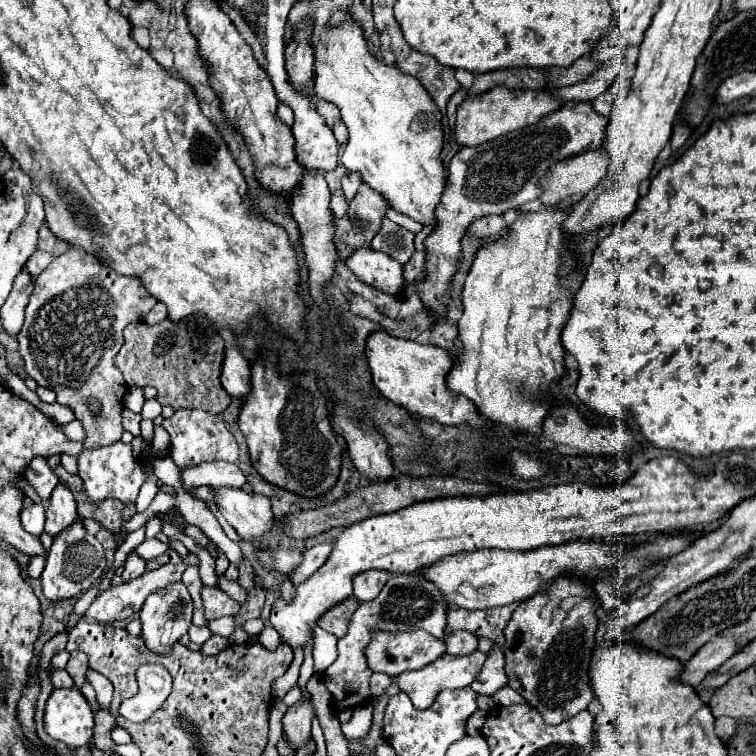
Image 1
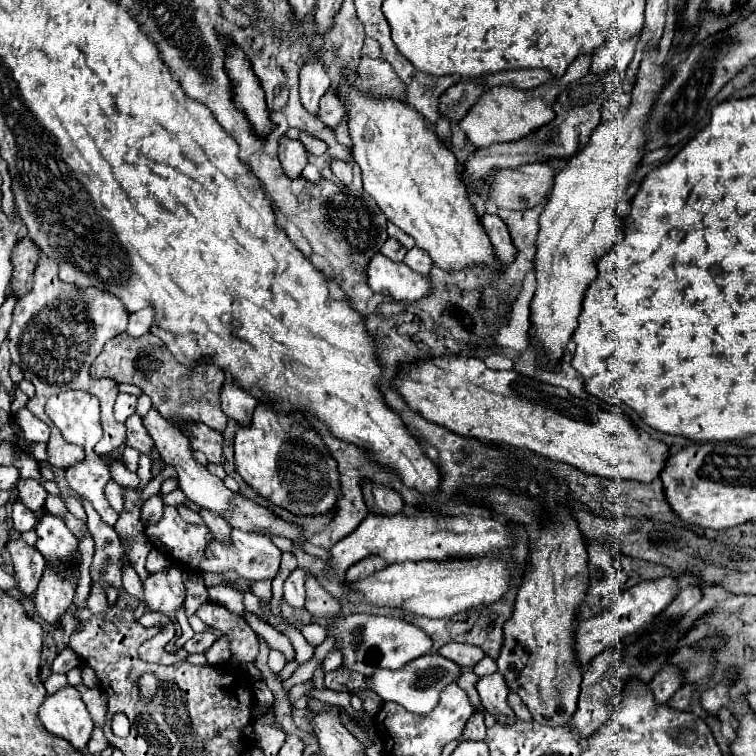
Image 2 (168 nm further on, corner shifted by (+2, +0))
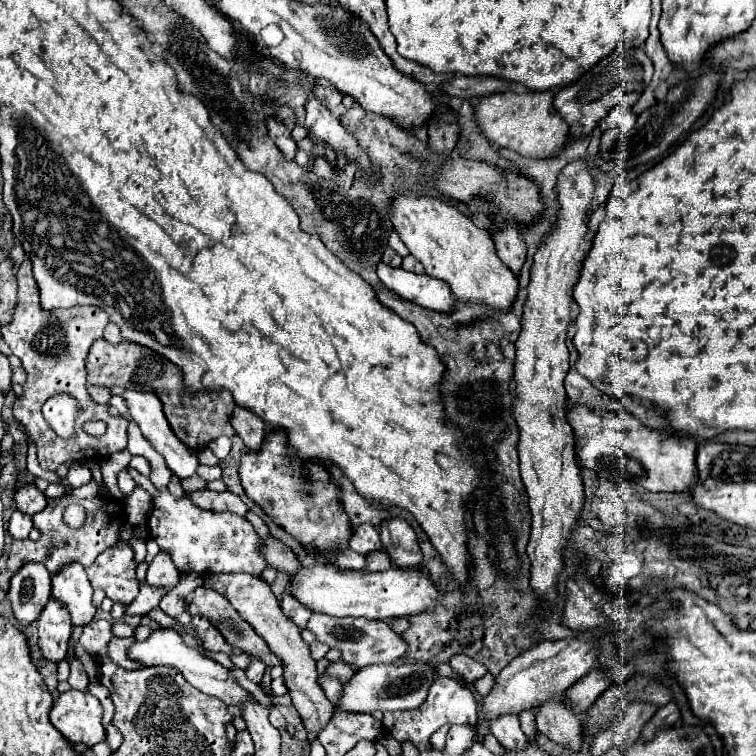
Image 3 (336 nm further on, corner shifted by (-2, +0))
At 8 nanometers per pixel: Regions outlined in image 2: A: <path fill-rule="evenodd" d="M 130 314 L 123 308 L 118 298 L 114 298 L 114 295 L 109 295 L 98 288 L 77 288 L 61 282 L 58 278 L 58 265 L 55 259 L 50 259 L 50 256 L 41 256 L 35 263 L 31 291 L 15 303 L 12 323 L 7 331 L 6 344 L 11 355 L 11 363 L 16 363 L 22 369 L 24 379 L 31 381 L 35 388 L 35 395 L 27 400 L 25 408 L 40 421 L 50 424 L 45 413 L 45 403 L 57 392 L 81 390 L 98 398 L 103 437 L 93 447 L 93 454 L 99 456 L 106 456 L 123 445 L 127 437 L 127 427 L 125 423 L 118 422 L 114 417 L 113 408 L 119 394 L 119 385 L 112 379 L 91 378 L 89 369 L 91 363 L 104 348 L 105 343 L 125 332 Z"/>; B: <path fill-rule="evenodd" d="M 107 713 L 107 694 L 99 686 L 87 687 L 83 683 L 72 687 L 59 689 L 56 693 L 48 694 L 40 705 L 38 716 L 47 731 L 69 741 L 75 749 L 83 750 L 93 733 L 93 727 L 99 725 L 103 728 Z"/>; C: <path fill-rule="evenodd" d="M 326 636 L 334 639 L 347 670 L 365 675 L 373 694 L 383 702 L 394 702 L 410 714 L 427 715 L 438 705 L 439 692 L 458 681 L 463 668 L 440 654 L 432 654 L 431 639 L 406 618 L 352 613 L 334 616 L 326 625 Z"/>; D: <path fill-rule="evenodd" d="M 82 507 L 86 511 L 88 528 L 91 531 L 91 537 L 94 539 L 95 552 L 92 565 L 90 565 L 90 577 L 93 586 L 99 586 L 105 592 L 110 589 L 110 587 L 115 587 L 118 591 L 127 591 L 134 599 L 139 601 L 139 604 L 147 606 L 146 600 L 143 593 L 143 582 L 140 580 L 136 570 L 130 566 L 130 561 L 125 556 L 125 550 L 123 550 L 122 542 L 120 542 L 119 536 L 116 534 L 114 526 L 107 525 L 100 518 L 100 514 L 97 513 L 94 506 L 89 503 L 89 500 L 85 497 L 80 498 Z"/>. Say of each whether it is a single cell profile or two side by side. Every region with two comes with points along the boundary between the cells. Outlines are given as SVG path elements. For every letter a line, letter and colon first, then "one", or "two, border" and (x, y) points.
A: one
B: two, border (74, 688), (78, 691), (95, 724)
C: two, border (429, 652), (413, 658), (397, 669), (379, 668), (367, 678)
D: two, border (125, 556), (121, 566), (123, 588)

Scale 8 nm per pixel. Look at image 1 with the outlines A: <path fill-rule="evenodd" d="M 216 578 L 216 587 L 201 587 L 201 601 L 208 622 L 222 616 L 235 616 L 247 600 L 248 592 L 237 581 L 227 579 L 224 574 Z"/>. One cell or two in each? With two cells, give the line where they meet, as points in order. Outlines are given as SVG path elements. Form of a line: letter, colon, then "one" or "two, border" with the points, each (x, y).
A: two, border (216, 586), (227, 592), (240, 606)

